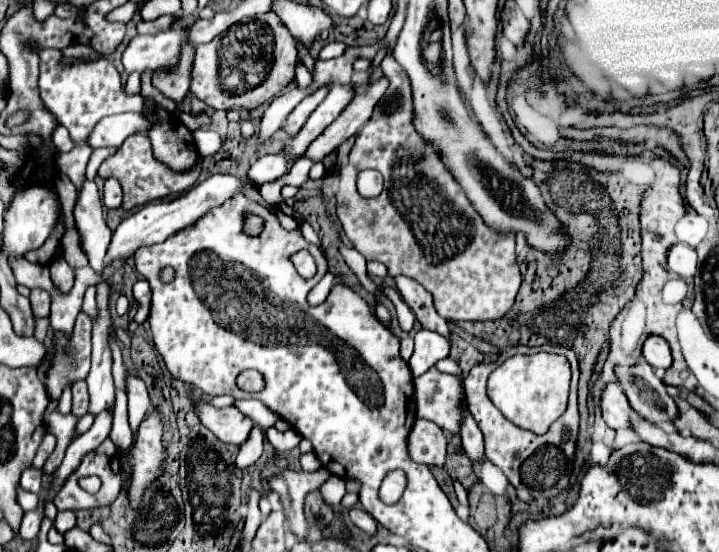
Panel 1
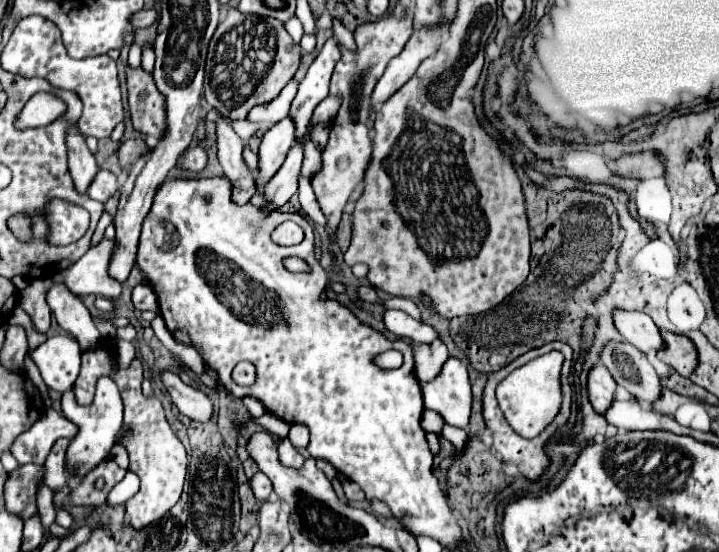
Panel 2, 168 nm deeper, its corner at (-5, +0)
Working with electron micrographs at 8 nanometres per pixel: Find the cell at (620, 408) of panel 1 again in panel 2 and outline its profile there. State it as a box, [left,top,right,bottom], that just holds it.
[587,363,615,413]

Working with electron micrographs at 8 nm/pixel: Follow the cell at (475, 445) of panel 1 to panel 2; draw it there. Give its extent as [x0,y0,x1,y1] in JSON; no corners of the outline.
[421,357,471,429]

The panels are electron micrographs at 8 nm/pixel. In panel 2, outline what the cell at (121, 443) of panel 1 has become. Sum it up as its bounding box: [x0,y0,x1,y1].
[47,285,101,351]

